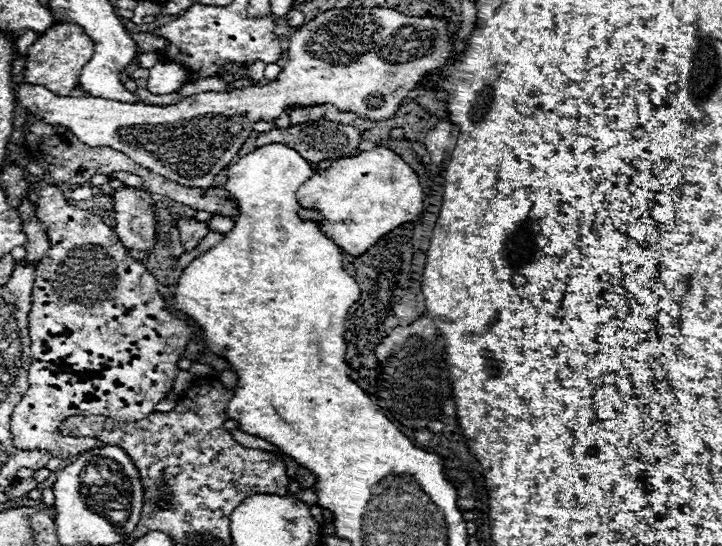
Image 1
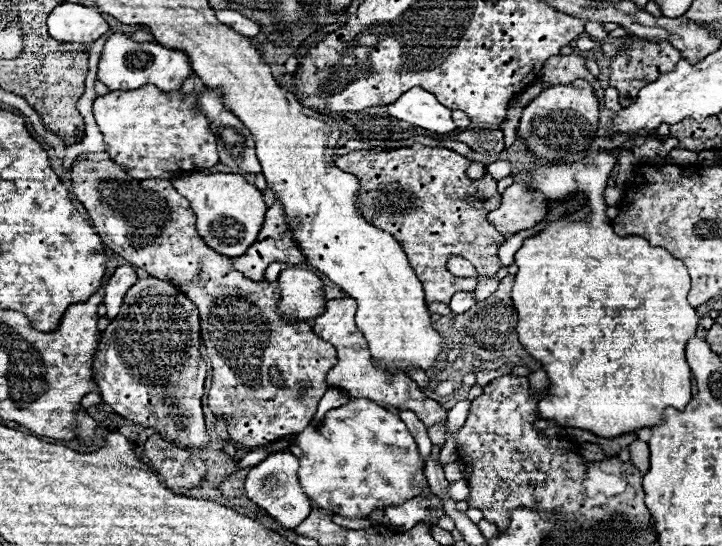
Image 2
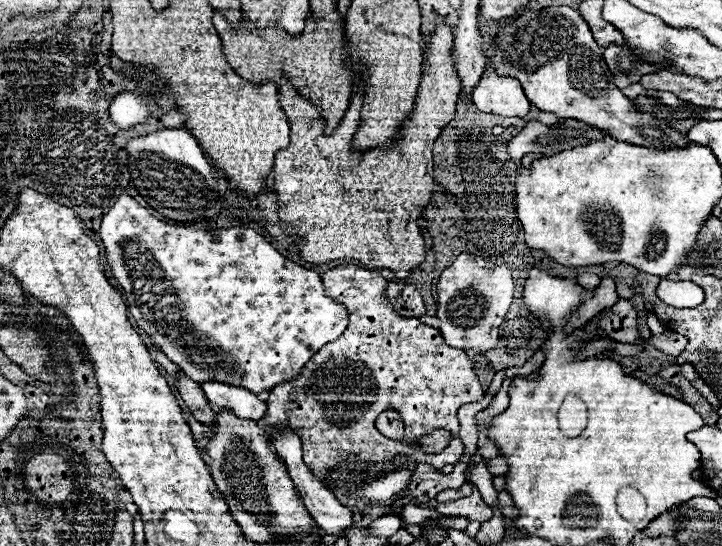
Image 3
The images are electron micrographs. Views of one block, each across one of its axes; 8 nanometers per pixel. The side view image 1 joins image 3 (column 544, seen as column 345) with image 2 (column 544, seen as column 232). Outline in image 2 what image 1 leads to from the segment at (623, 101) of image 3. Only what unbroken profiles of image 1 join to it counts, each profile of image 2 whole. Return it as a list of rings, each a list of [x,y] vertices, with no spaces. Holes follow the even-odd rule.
[[[574,80],[570,84],[554,84],[542,90],[530,104],[526,104],[518,136],[526,140],[528,150],[538,158],[558,160],[578,156],[594,144],[598,130],[598,98],[590,82]]]

